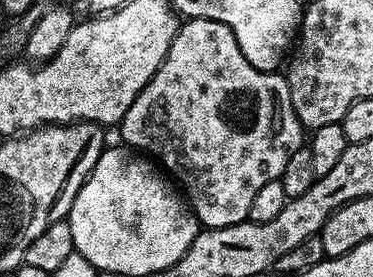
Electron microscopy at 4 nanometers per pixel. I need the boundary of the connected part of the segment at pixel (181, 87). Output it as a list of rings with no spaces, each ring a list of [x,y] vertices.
[[[192,18],[179,25],[166,59],[140,96],[132,100],[120,123],[121,130],[121,141],[127,147],[145,152],[172,175],[195,218],[211,230],[247,221],[256,192],[264,184],[279,181],[288,156],[304,146],[304,127],[292,108],[285,77],[256,69],[244,56],[232,28],[207,18]]]

